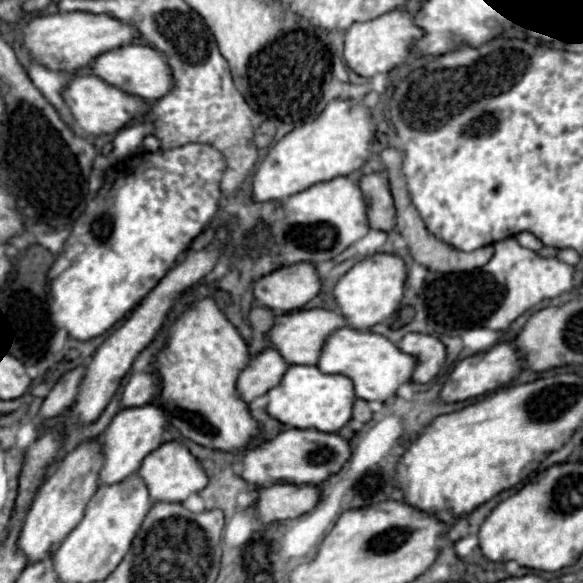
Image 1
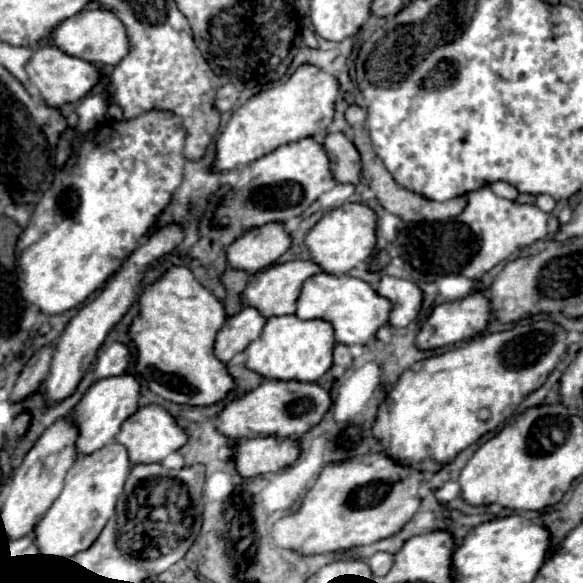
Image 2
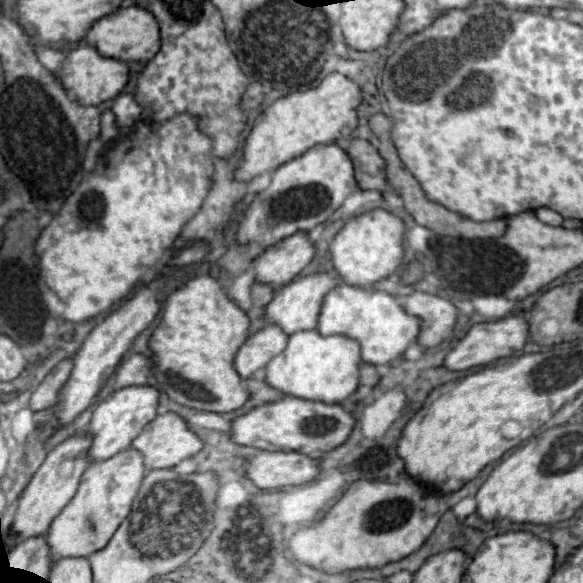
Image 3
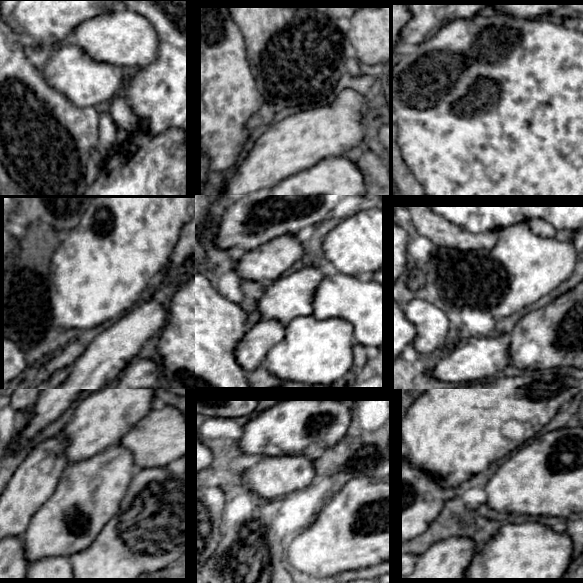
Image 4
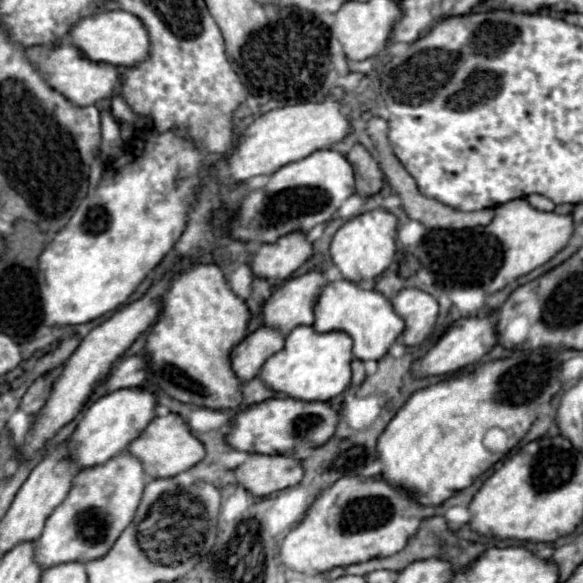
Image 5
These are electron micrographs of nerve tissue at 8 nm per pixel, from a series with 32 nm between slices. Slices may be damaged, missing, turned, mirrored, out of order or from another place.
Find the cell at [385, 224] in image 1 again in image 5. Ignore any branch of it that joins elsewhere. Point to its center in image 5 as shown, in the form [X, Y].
[368, 176]

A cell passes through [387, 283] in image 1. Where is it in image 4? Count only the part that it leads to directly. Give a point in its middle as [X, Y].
[359, 247]

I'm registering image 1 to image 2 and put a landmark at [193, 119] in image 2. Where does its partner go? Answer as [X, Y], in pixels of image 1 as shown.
[229, 154]

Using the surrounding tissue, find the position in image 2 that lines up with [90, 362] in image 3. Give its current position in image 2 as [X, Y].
[65, 355]

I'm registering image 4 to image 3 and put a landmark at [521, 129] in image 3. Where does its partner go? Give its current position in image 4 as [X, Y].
[523, 135]

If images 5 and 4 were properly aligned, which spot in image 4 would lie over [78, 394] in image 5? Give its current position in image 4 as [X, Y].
[66, 392]

